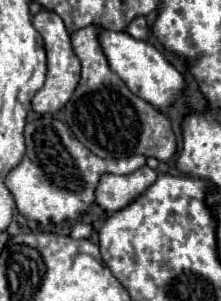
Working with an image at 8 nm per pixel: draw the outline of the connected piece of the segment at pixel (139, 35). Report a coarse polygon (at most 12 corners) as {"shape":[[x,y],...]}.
{"shape":[[145,16],[137,18],[127,26],[135,40],[147,40],[149,26]]}

